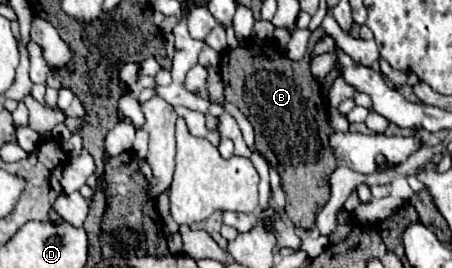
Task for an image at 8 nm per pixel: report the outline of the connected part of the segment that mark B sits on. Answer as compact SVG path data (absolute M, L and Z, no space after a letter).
M252 41L248 47L240 45L240 47L234 49L234 51L226 49L226 51L222 53L220 75L222 75L222 81L224 81L224 85L226 85L226 101L232 101L232 103L250 119L250 123L252 123L252 127L254 127L254 131L256 131L256 145L258 145L260 153L278 169L278 173L280 173L280 177L282 177L282 185L284 185L284 193L286 193L286 215L290 217L290 221L292 221L296 227L312 229L318 211L324 207L326 199L330 199L330 183L328 183L328 177L330 177L330 171L334 171L334 167L338 167L338 161L336 161L336 157L334 157L334 151L330 151L330 143L328 143L330 135L334 133L334 129L332 129L330 123L328 123L328 101L326 101L326 95L324 95L322 89L320 89L320 83L318 83L318 81L312 77L312 73L310 73L308 53L306 53L306 57L304 57L302 61L290 61L286 55L282 55L282 53L276 51L276 43L274 43L274 41Z

